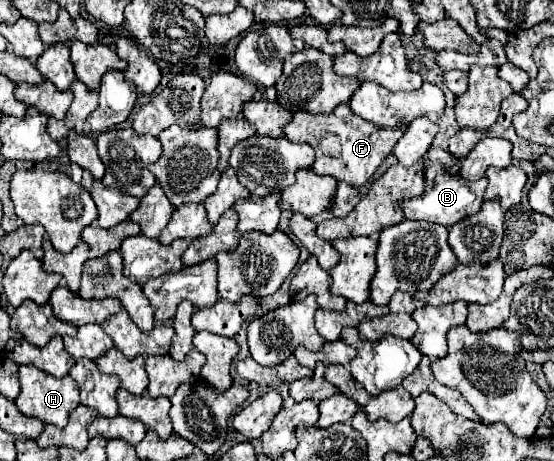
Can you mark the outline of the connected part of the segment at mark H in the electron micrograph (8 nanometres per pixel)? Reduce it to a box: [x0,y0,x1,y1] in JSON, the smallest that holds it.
[16,365,80,427]

